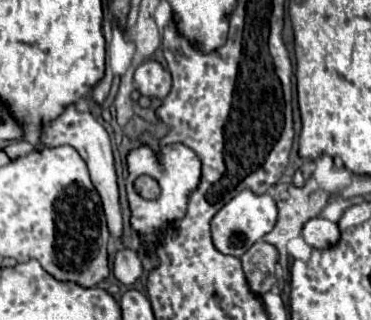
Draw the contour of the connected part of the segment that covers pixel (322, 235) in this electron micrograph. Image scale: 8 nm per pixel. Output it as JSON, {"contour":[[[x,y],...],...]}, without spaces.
{"contour":[[[314,217],[304,225],[302,237],[314,249],[328,249],[330,245],[338,243],[338,225],[328,219]]]}

